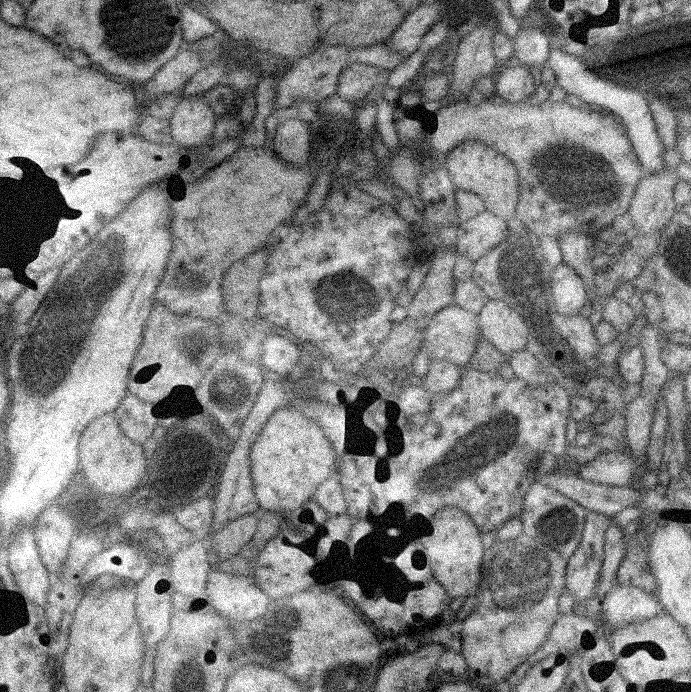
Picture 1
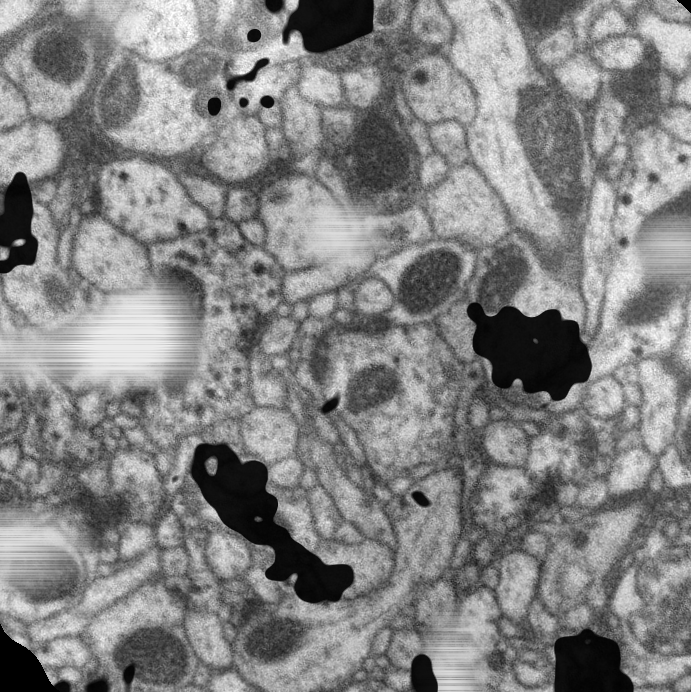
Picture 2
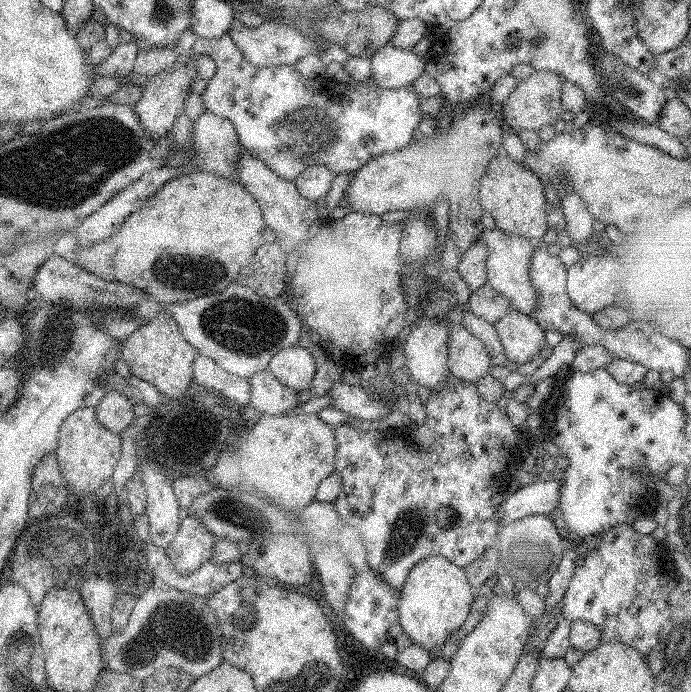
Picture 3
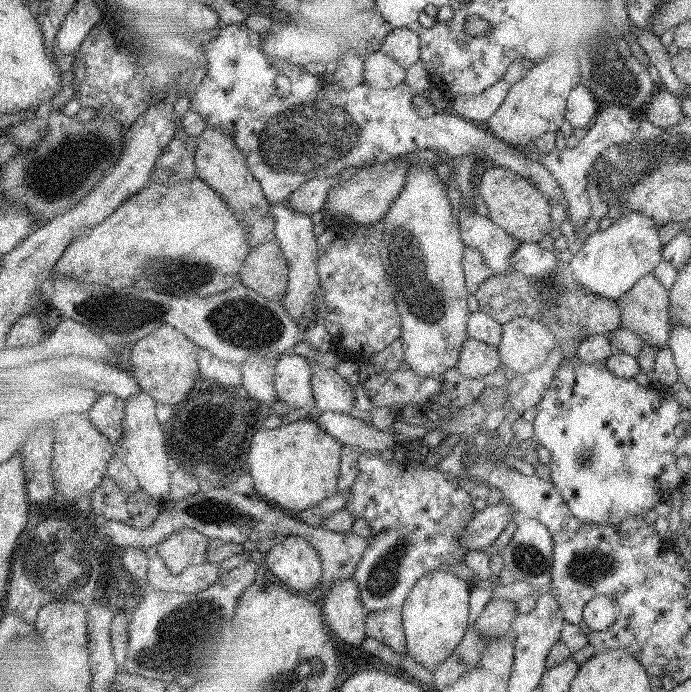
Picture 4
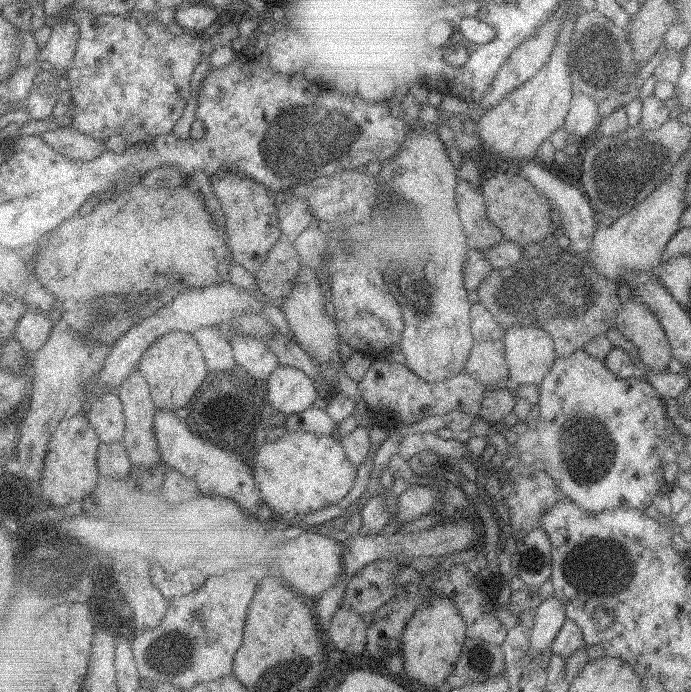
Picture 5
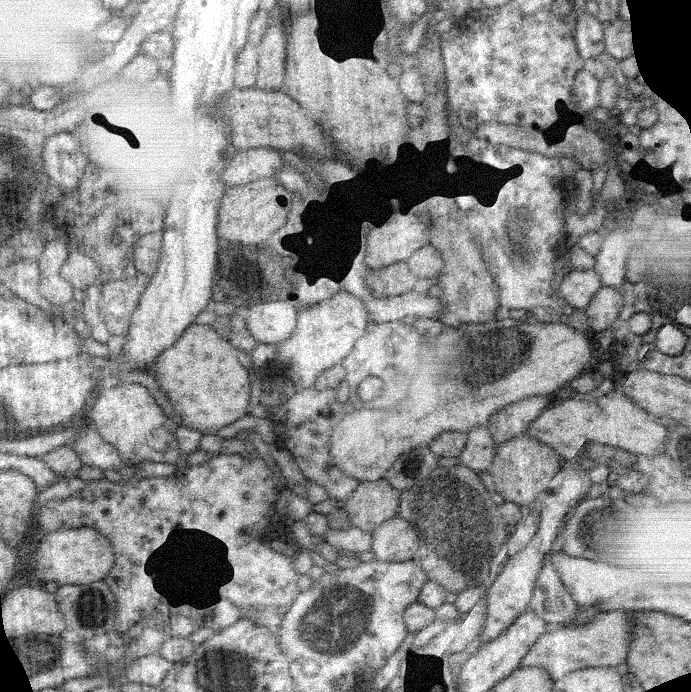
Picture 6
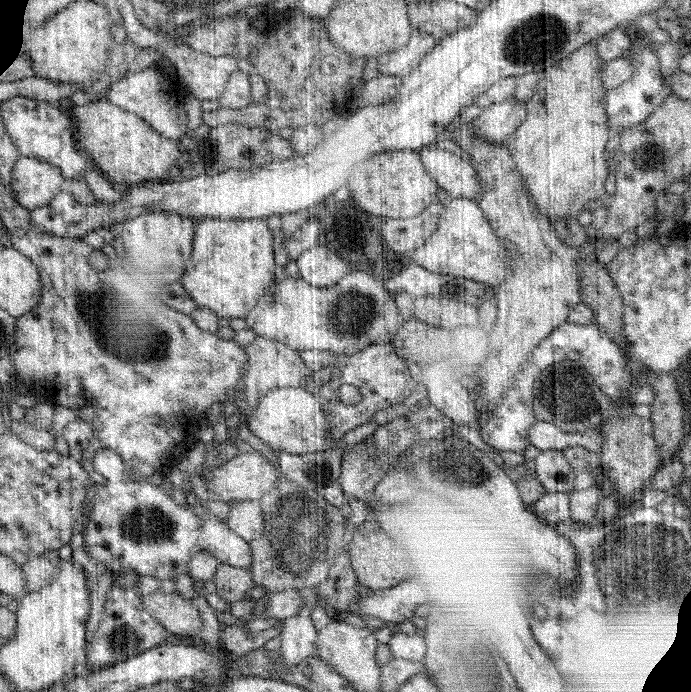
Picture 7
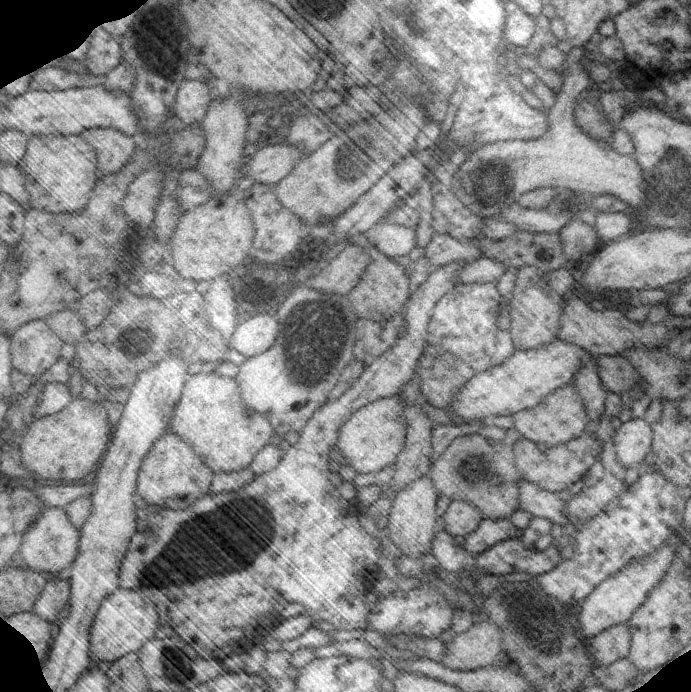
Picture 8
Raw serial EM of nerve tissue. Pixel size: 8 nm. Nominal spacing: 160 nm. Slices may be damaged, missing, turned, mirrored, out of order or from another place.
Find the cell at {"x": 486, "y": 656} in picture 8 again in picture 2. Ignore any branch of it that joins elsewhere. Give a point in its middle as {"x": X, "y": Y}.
{"x": 203, "y": 629}

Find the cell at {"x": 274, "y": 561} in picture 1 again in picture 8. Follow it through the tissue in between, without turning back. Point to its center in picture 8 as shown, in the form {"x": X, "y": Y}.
{"x": 171, "y": 476}

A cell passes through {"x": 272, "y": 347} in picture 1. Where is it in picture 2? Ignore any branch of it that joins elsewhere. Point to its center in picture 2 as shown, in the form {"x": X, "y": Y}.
{"x": 372, "y": 296}

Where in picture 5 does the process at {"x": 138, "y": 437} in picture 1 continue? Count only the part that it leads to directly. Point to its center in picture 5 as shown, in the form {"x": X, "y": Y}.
{"x": 106, "y": 416}

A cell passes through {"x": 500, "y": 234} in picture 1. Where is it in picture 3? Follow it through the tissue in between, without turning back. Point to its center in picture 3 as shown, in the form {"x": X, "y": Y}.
{"x": 472, "y": 267}

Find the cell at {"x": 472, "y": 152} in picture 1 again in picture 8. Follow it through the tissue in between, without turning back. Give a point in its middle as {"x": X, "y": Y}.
{"x": 561, "y": 416}

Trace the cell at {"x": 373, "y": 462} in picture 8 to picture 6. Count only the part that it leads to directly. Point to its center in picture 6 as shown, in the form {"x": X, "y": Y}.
{"x": 500, "y": 362}

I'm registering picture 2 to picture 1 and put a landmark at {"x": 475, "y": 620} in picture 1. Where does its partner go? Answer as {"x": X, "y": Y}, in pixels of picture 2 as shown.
{"x": 63, "y": 236}

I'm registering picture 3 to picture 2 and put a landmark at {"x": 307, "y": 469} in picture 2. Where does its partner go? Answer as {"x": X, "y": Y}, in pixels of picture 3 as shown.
{"x": 463, "y": 294}

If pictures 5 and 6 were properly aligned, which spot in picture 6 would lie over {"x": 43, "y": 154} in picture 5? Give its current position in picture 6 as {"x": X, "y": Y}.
{"x": 408, "y": 6}

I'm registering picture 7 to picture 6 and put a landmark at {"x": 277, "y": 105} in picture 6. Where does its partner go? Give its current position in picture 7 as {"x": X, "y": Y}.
{"x": 496, "y": 134}

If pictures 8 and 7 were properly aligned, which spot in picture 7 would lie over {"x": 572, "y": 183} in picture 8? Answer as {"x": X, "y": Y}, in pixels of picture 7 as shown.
{"x": 595, "y": 471}

